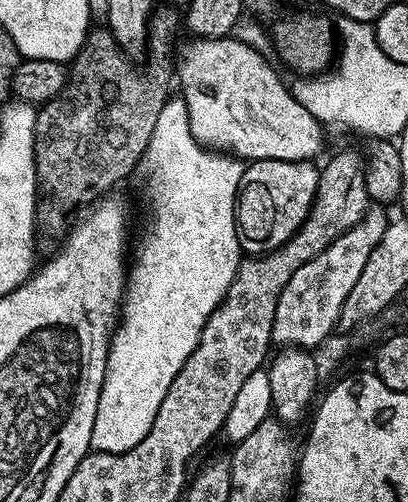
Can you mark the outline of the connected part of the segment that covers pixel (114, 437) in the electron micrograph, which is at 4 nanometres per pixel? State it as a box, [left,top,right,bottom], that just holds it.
[90,96,246,454]

